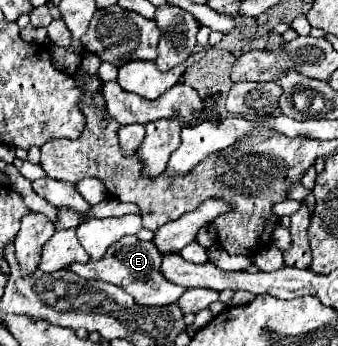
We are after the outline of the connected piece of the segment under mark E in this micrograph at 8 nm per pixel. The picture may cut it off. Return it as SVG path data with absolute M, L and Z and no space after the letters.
M135 235L119 239L99 261L89 261L89 263L73 263L67 269L77 273L83 279L99 279L105 283L119 285L123 291L127 291L135 303L143 307L165 307L175 303L183 295L183 287L171 283L169 279L163 279L163 273L159 271L161 267L163 253L155 247L151 241L139 241Z

